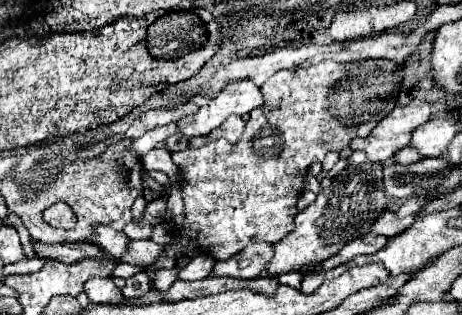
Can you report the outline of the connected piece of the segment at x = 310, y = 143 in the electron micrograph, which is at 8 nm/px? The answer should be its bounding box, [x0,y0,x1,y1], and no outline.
[172,61,402,261]

